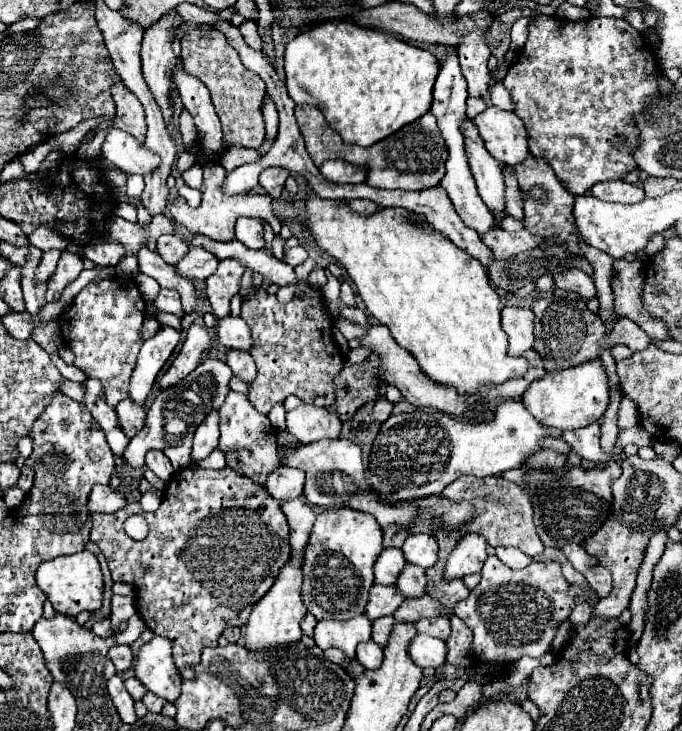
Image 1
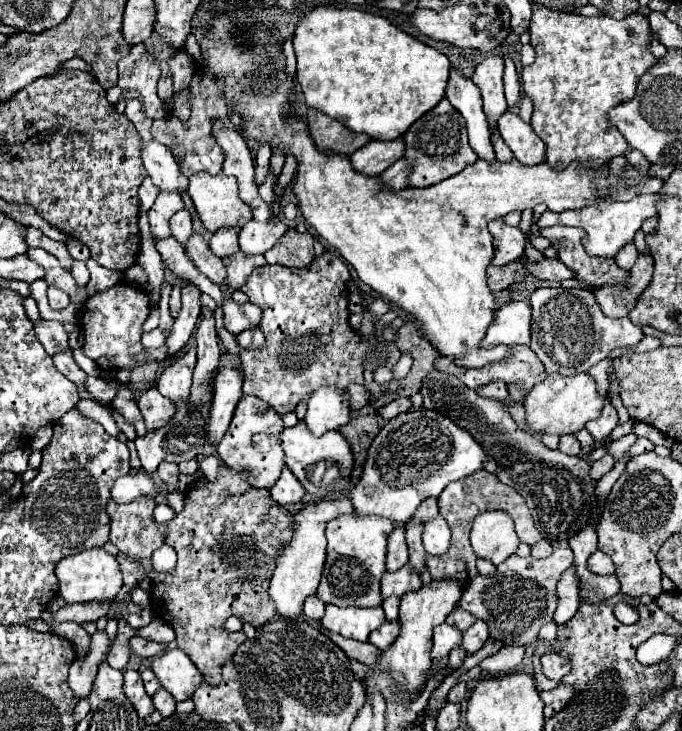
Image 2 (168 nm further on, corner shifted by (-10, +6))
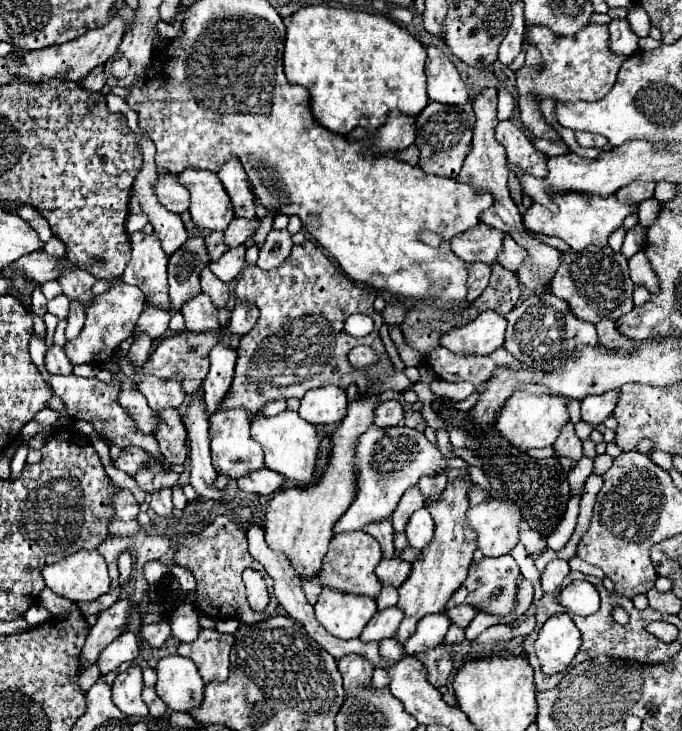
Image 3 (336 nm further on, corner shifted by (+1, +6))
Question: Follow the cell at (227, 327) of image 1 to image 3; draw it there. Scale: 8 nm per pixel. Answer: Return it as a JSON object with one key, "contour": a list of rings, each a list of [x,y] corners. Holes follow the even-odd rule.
{"contour":[[[198,294],[190,302],[182,306],[182,314],[186,318],[186,328],[192,332],[212,332],[220,328],[218,308],[206,294]]]}

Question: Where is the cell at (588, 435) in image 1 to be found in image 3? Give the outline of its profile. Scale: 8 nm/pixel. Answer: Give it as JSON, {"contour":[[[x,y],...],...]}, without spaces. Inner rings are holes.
{"contour":[[[604,392],[600,396],[586,396],[582,400],[582,420],[596,426],[604,422],[608,416],[612,416],[612,410],[616,408],[618,392]]]}

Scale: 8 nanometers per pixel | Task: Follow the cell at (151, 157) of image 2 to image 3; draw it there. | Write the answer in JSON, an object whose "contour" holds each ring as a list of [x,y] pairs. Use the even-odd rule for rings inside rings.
{"contour":[[[162,172],[156,176],[154,182],[154,194],[158,196],[160,204],[176,214],[182,214],[184,210],[188,210],[190,204],[190,194],[188,190],[178,182],[178,176],[172,176],[170,172]]]}

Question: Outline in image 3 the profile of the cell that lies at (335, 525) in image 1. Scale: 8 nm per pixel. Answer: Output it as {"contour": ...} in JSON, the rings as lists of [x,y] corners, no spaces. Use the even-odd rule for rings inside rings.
{"contour":[[[340,532],[330,540],[328,552],[322,562],[322,570],[318,572],[318,580],[322,588],[332,588],[338,592],[348,592],[356,596],[368,596],[376,598],[380,594],[382,584],[378,582],[374,568],[382,560],[382,550],[380,544],[368,536],[366,532]]]}

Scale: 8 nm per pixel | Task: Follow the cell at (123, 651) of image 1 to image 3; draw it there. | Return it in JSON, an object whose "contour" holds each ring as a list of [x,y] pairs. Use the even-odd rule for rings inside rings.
{"contour":[[[160,620],[158,624],[148,624],[148,626],[142,626],[140,630],[140,638],[146,640],[150,646],[154,648],[160,648],[168,638],[170,638],[170,624],[168,620]]]}

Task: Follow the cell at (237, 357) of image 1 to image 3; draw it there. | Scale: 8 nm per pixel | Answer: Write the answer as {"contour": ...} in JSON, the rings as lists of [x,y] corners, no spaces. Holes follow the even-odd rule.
{"contour":[[[240,302],[232,310],[228,330],[232,336],[244,336],[250,332],[250,328],[256,324],[256,320],[258,320],[258,308],[254,304]]]}

